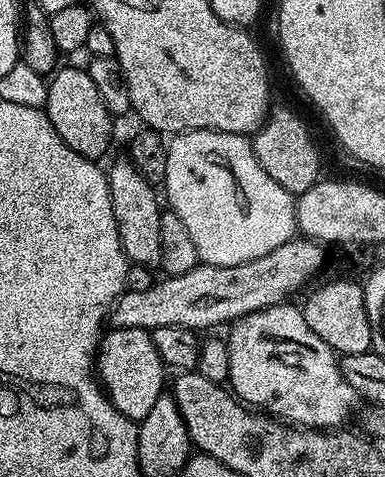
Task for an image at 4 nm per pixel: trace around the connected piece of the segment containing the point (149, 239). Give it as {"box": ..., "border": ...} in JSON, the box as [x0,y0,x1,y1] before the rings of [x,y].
{"box":[107,159,162,267],"border":[[[123,159],[113,169],[107,170],[110,187],[110,203],[114,207],[114,223],[118,223],[118,235],[122,251],[134,265],[156,267],[162,255],[160,236],[160,214],[162,201],[156,198],[157,186],[151,185],[146,178],[132,166],[131,160]]]}

